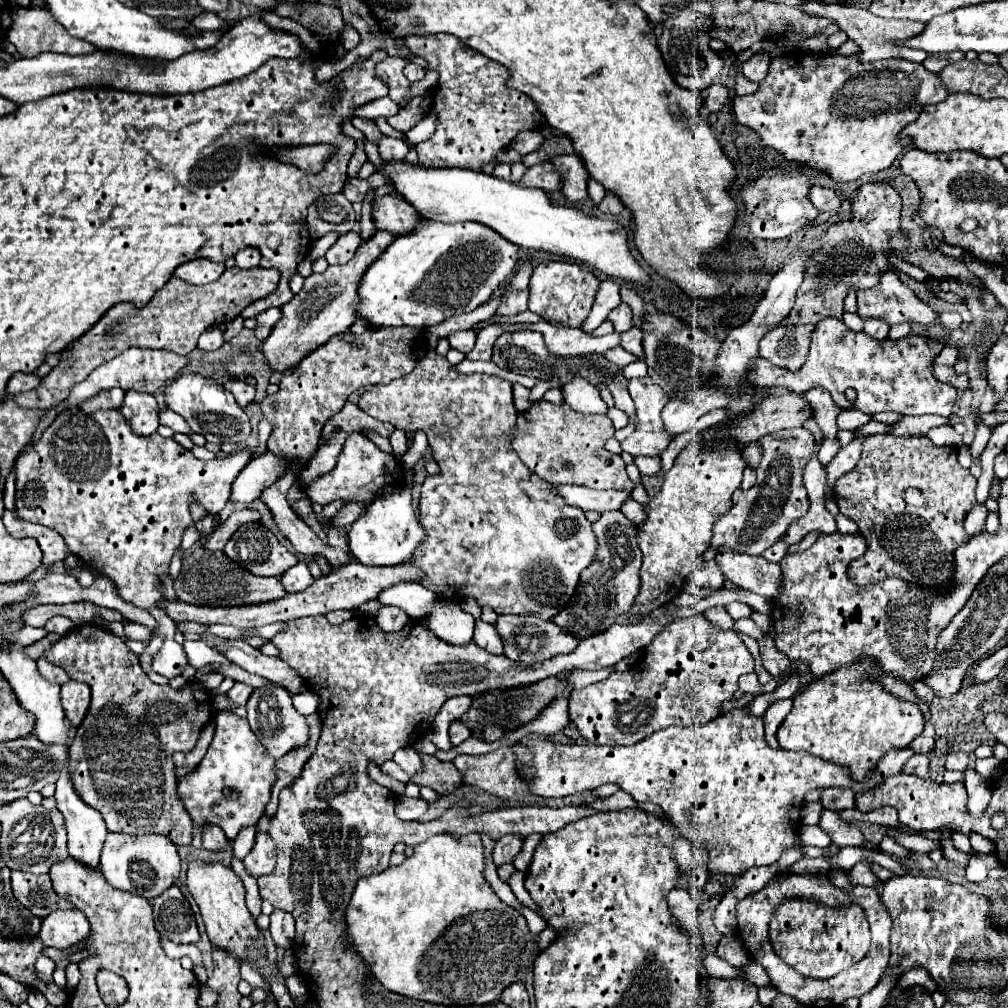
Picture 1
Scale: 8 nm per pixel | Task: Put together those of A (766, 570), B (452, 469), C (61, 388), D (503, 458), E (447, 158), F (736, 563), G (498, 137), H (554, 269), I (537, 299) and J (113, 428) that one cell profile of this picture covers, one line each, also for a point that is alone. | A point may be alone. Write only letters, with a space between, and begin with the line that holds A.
A F
B D
C
E G
H I
J

